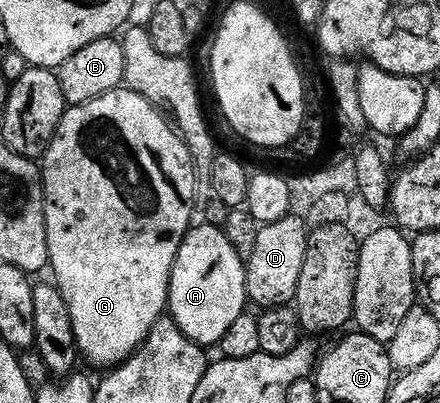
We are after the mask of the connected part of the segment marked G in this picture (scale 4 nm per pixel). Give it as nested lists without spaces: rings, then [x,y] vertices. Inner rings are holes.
[[[116,88],[97,96],[88,102],[76,106],[68,105],[63,118],[51,137],[47,152],[41,159],[41,187],[43,186],[43,211],[41,217],[45,224],[45,240],[47,241],[47,261],[50,277],[54,286],[61,292],[65,300],[65,308],[69,310],[69,320],[75,337],[75,348],[95,366],[110,368],[125,361],[145,340],[145,336],[153,328],[158,318],[164,317],[168,309],[167,289],[171,279],[171,269],[177,256],[177,248],[192,225],[191,206],[195,202],[193,188],[193,168],[191,157],[183,139],[173,129],[172,123],[155,107],[149,104],[137,92],[126,88]]]

